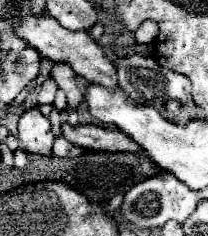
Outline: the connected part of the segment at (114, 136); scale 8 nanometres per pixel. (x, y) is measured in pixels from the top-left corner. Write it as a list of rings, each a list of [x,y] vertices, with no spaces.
[[[69,123],[63,124],[63,137],[83,149],[89,151],[129,151],[129,153],[139,153],[139,145],[133,143],[125,133],[119,129],[105,129],[97,125],[79,125],[71,127]]]

